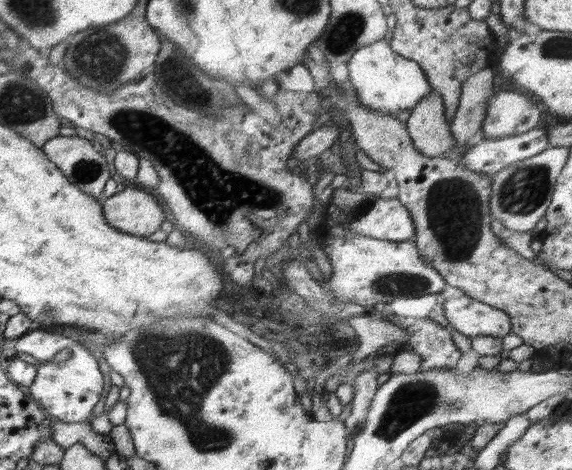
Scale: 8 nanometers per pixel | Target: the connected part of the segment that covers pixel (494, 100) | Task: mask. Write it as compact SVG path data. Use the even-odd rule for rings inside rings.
M494 88L478 137L501 139L527 133L537 127L542 112L523 92Z

